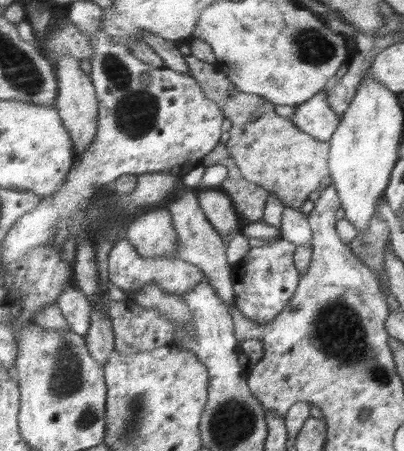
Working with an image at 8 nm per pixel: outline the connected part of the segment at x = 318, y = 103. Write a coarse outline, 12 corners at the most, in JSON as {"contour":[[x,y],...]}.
{"contour":[[322,90],[290,117],[306,134],[326,142],[340,122]]}

